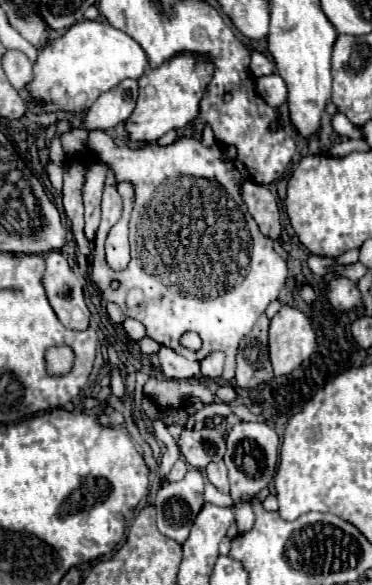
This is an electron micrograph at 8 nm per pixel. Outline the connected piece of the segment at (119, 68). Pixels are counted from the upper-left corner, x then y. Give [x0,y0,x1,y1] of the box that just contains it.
[25,20,147,112]

